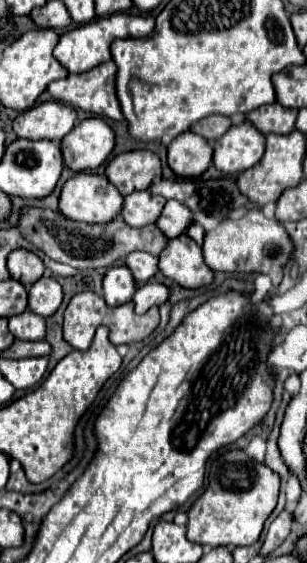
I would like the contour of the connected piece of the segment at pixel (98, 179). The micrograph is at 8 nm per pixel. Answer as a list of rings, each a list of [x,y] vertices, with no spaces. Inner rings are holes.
[[[81,171],[63,183],[59,195],[59,211],[75,221],[105,223],[119,215],[123,197],[107,181],[105,175]]]

